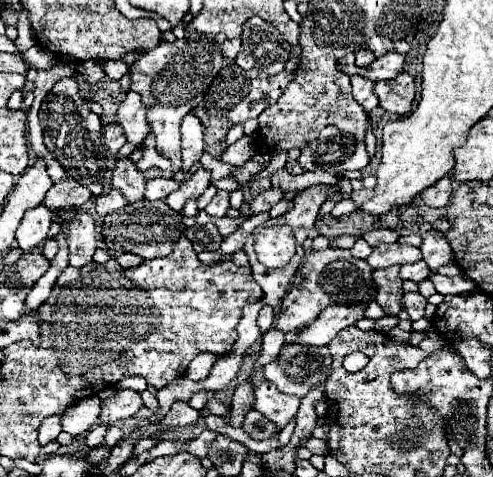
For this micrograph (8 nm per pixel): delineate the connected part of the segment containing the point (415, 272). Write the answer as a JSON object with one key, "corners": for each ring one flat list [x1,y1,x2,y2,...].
{"corners":[[420,260,420,262,416,262,416,264,404,264,404,266,400,268,400,278,402,278,402,280,420,282,420,280,424,280,424,278,428,278,428,276,430,276,430,270,428,270,428,266,426,266,424,260]]}

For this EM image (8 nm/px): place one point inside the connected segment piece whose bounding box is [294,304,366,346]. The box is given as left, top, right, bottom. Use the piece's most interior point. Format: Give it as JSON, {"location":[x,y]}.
{"location":[320,332]}

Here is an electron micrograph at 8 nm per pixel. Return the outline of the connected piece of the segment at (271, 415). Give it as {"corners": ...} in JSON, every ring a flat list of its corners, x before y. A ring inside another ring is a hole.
{"corners":[[268,380,254,386,254,402,252,408,262,412,268,420,274,420,278,428,284,428,292,416,296,416,296,410,300,406,300,400,294,396,288,396,284,392,278,392,274,384]]}

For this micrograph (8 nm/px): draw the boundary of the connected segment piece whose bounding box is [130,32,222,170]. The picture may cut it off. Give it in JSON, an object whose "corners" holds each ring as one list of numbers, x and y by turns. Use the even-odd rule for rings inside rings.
{"corners":[[192,32,188,38,164,42,142,54,130,66,130,90,142,96,148,108,148,122,156,134,156,152,172,162,174,170,182,170,180,158,180,122,204,98,210,82,222,68,222,52,214,36]]}

